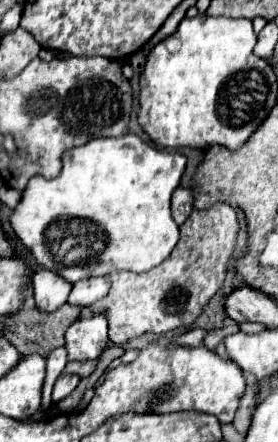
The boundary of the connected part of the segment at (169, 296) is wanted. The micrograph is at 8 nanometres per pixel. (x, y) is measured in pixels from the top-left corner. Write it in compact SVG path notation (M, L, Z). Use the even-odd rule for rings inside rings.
M225 202L213 204L207 210L193 210L179 226L179 232L181 240L165 264L143 274L113 272L113 276L107 276L111 284L109 294L89 306L93 312L105 314L113 344L123 346L147 332L161 334L179 326L191 326L201 314L203 304L219 292L239 232L237 212Z

